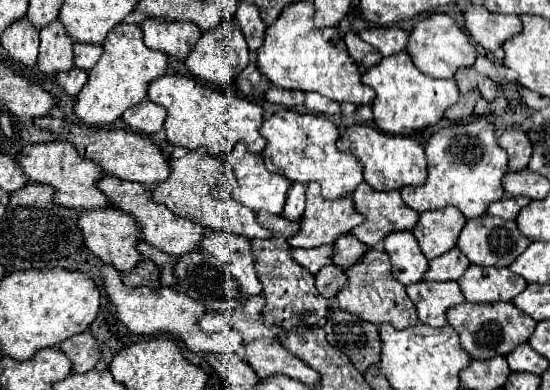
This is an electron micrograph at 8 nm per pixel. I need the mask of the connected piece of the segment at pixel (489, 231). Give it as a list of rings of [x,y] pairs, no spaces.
[[[477,217],[473,221],[467,221],[465,229],[461,231],[461,237],[457,241],[457,247],[473,265],[491,265],[491,267],[509,267],[527,247],[531,245],[531,239],[525,237],[515,221],[505,221],[499,217]]]

